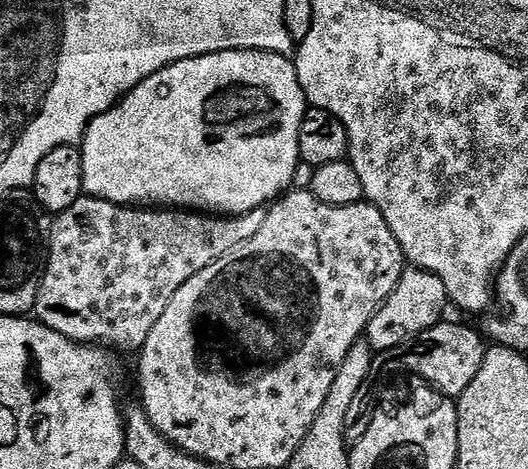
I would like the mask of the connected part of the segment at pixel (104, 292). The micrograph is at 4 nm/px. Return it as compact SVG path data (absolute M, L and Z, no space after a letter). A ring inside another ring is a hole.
M83 195L68 207L68 211L54 217L46 274L40 283L33 316L43 325L52 327L52 331L60 331L60 335L81 341L83 345L141 351L148 335L152 335L152 327L156 327L168 303L172 303L172 295L176 295L192 275L200 275L204 267L212 267L216 259L248 243L248 239L260 231L265 219L265 208L231 217L175 211L170 207L117 205L99 197Z

